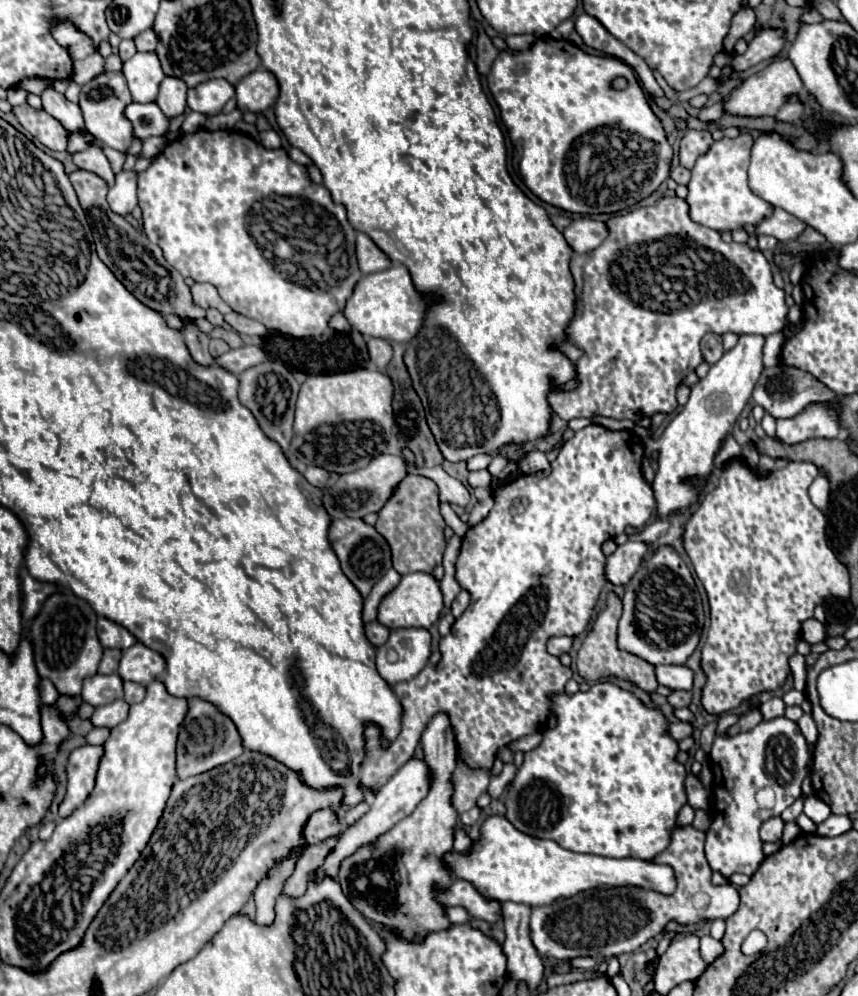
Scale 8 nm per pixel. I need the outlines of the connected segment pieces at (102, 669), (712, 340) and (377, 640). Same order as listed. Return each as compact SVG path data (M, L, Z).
M105 650L103 660L99 664L99 674L115 674L121 662L121 650Z
M705 334L703 340L701 340L701 350L703 350L703 358L709 362L709 364L715 364L721 356L723 356L723 340L719 334Z
M373 620L365 626L365 636L367 636L367 640L371 642L373 648L379 648L389 638L389 630L385 626L381 626L377 620Z

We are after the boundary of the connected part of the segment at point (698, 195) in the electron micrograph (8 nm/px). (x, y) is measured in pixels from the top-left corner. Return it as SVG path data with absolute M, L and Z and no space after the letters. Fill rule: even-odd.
M741 132L737 138L721 138L713 142L709 152L697 158L695 168L691 170L691 182L687 184L689 194L685 198L693 222L713 228L717 232L731 232L743 230L747 224L757 226L765 216L769 216L769 212L773 212L773 206L761 200L749 188L747 168L751 148L753 136L749 132Z

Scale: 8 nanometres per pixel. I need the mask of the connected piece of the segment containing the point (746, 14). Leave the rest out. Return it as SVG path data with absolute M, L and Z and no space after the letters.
M743 6L739 8L739 12L733 16L733 24L731 24L731 30L729 30L729 36L725 40L725 52L729 54L735 46L735 42L739 38L745 38L751 30L755 28L755 12L751 6Z

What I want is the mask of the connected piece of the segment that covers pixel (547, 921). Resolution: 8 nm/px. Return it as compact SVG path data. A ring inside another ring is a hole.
M677 826L671 836L669 848L655 856L657 864L669 864L677 876L673 896L657 896L657 892L641 892L641 888L595 888L579 892L569 900L533 908L529 930L537 952L543 958L569 960L577 956L613 958L625 952L635 952L649 938L663 932L669 922L697 924L701 920L715 920L731 916L739 906L739 894L733 886L715 886L711 882L713 870L703 852L705 832L693 826ZM625 904L625 906L623 906Z

